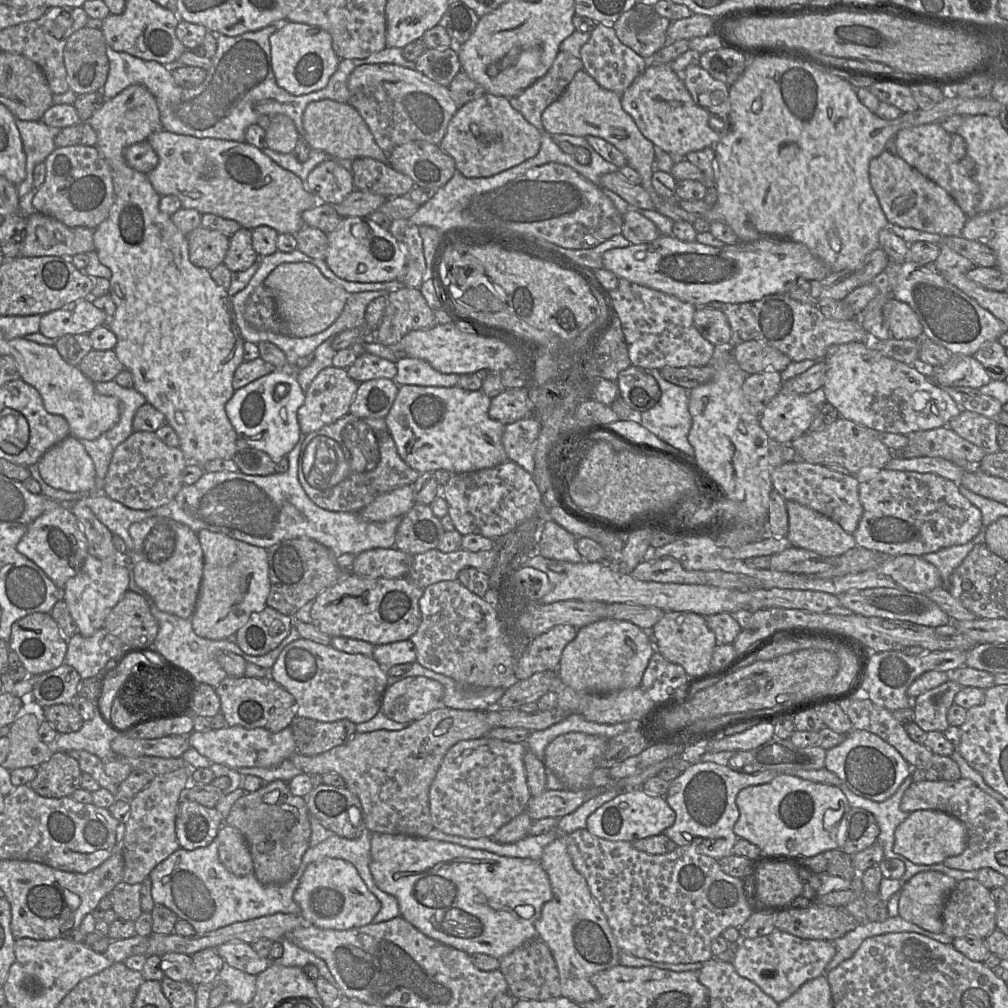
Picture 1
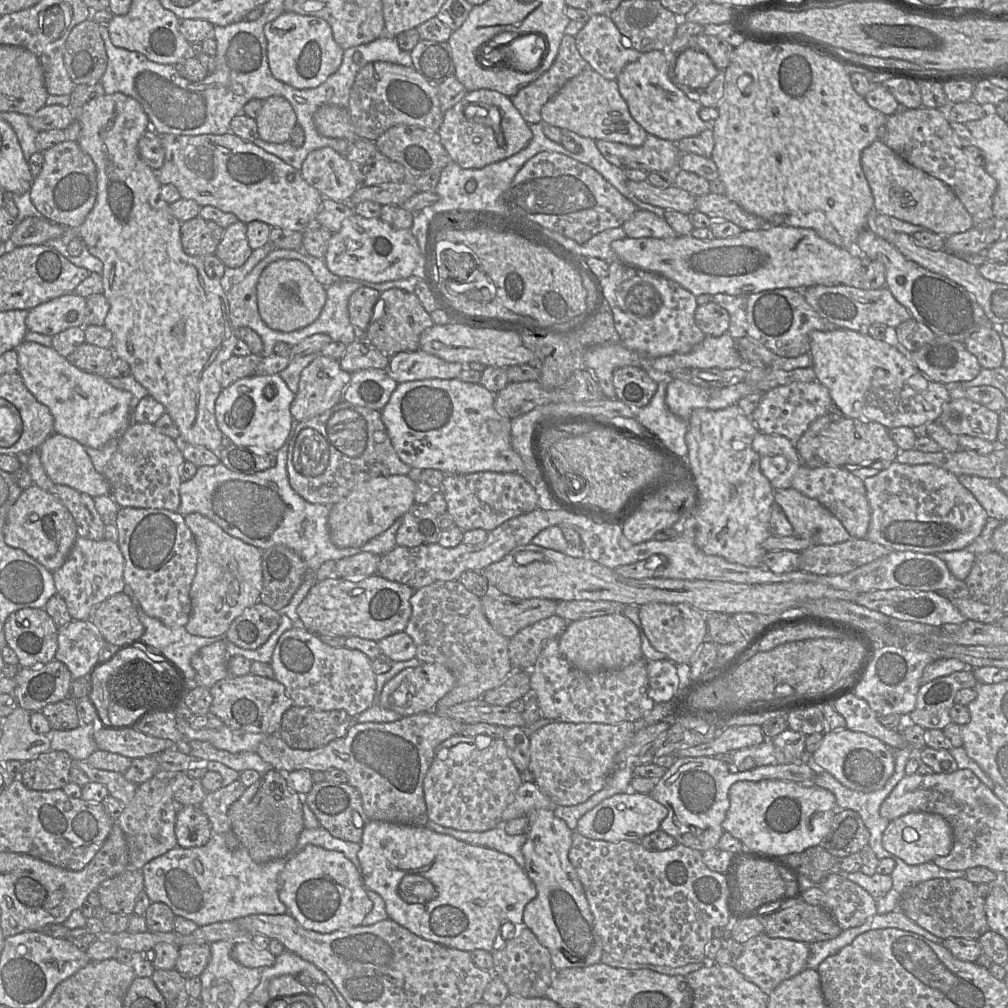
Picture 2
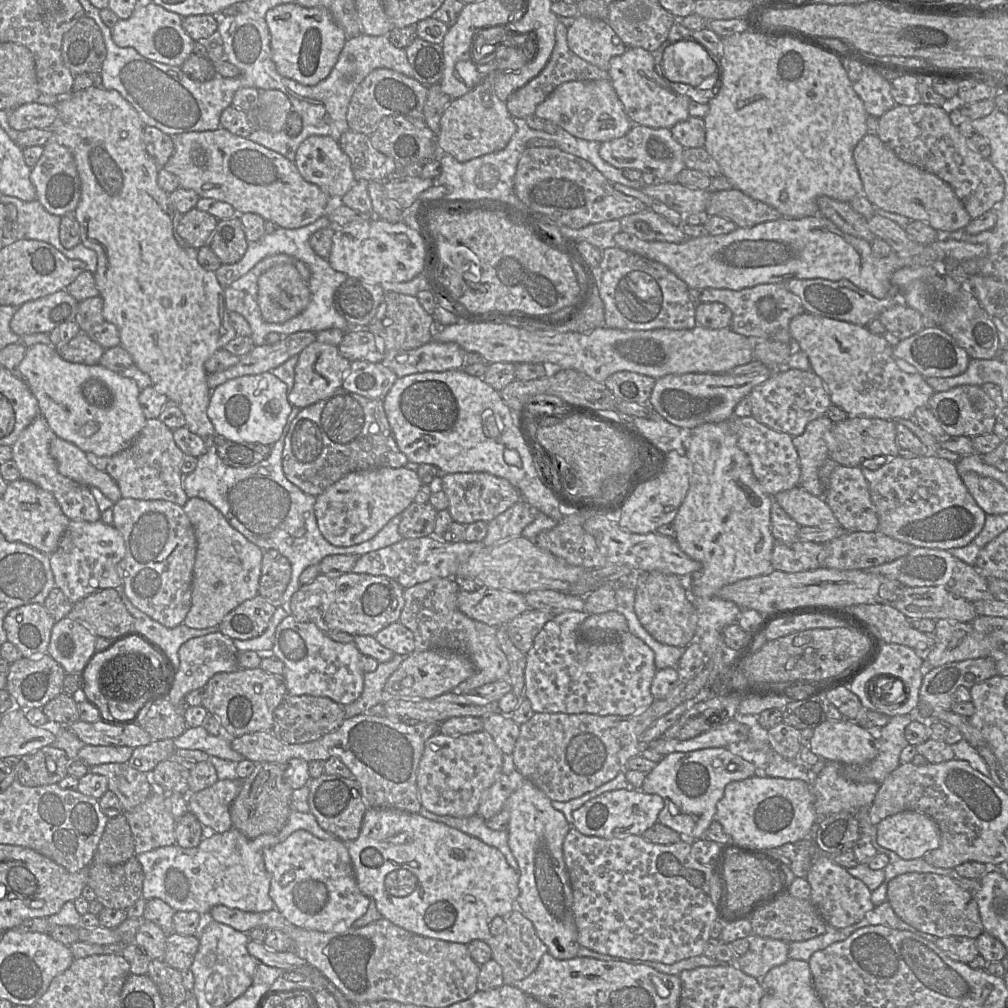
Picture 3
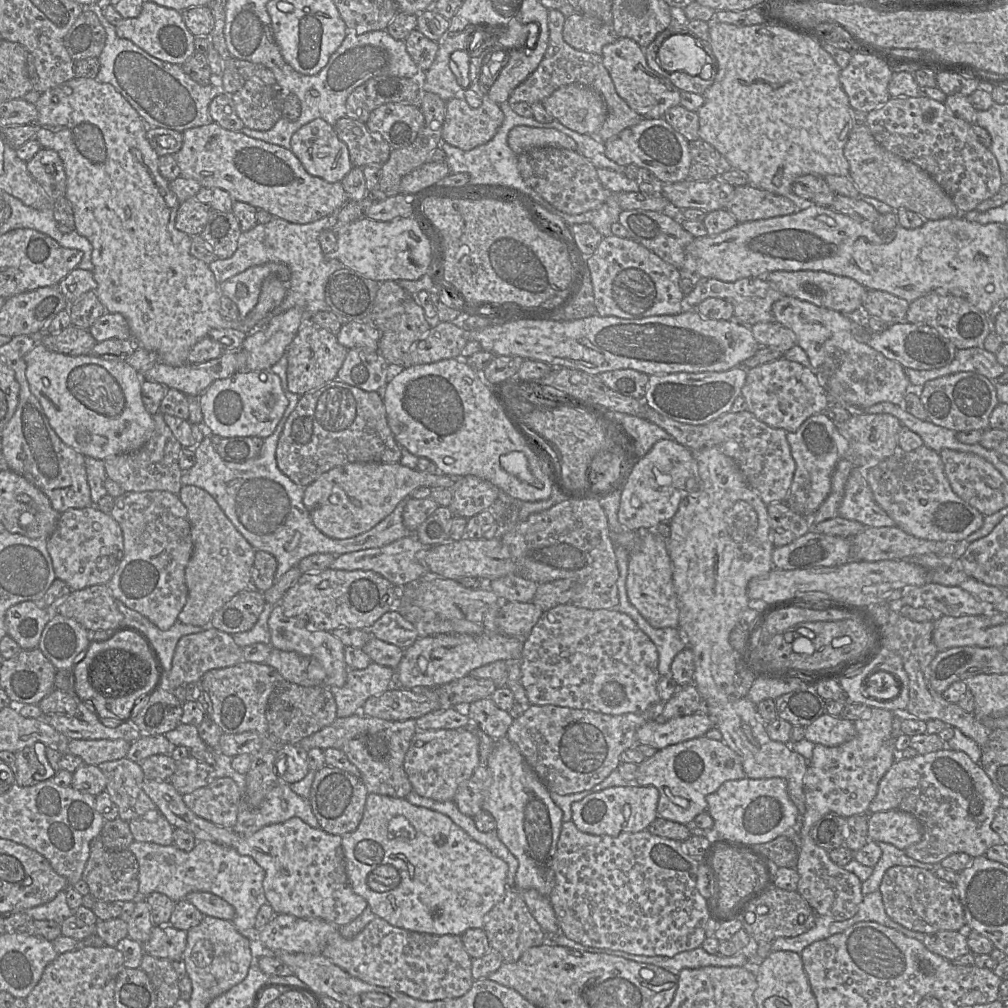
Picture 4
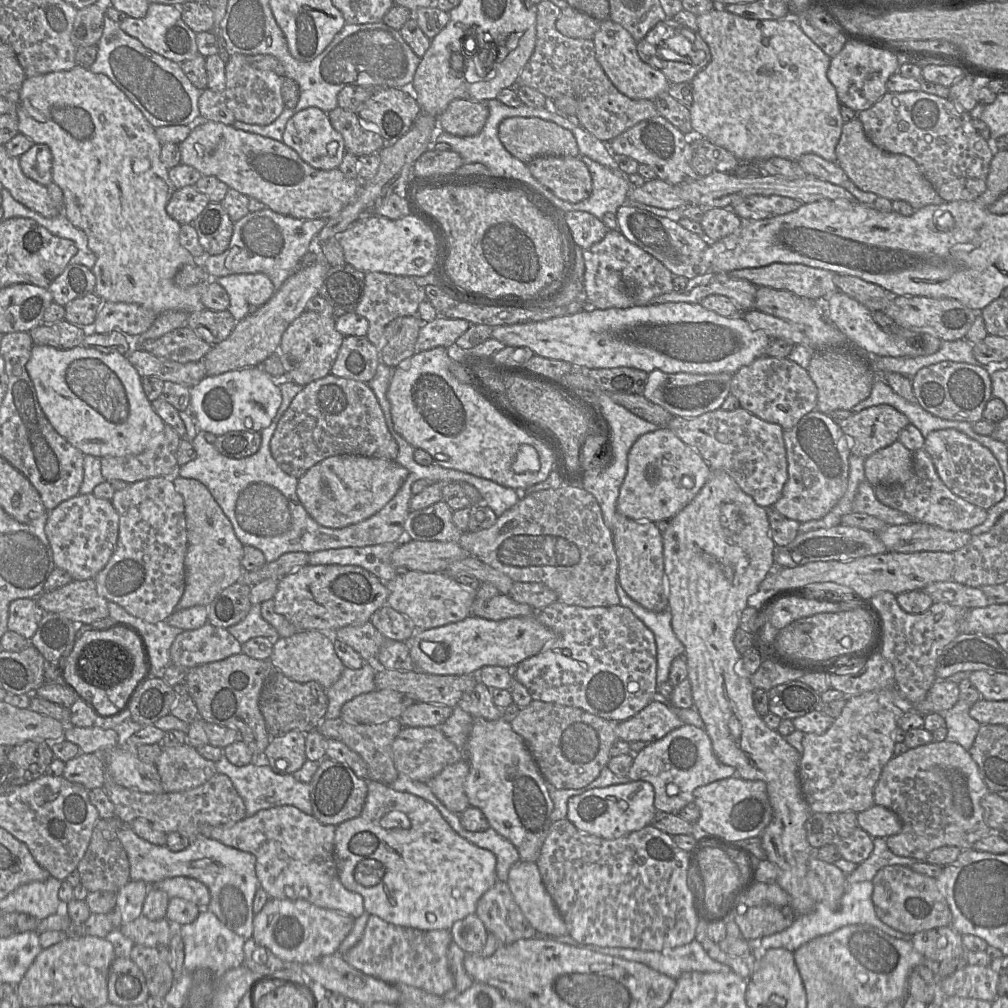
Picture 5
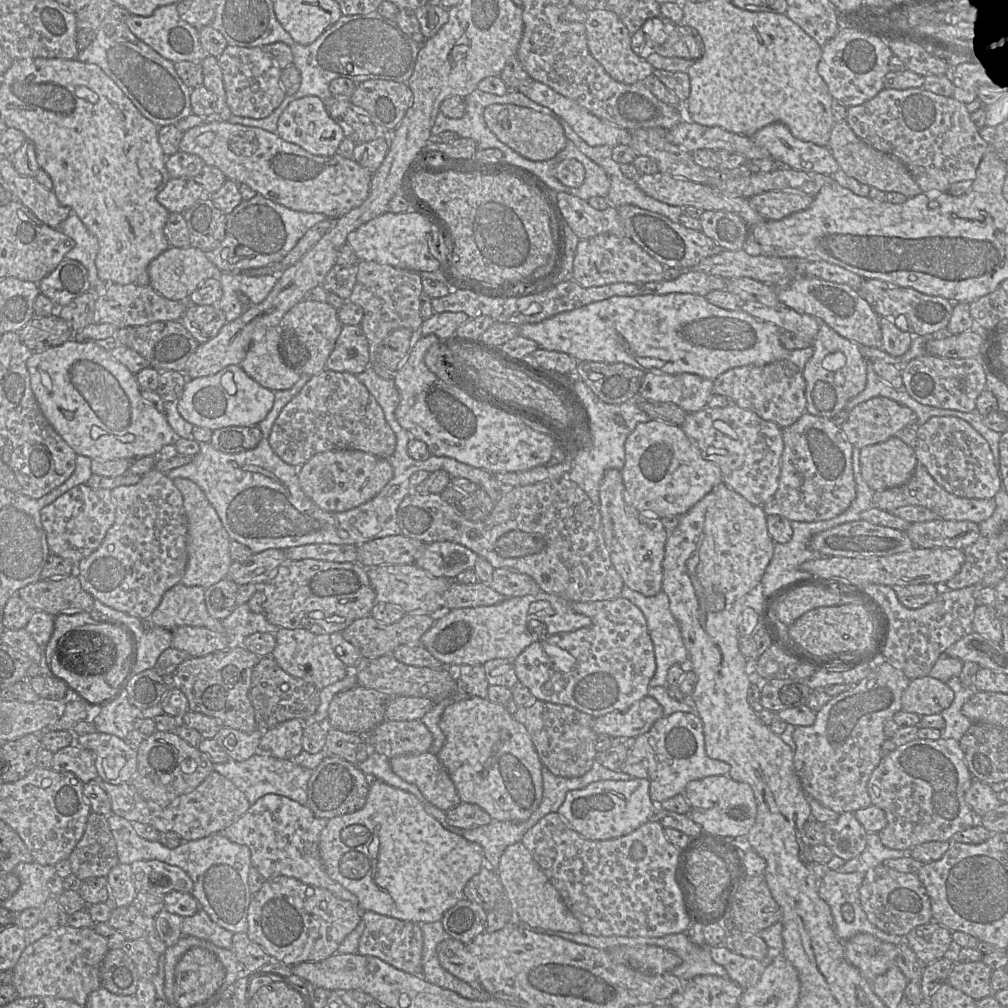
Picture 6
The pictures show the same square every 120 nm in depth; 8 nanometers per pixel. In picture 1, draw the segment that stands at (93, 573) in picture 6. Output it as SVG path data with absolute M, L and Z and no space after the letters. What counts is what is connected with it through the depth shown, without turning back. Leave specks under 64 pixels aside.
M151 517L129 527L133 540L130 569L135 583L162 612L191 618L203 575L203 551L197 534L188 526L166 517Z

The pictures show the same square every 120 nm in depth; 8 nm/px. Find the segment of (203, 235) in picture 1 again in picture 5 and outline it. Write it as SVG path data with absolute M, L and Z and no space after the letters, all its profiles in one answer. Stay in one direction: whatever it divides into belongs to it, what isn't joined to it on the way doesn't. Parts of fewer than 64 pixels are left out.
M195 185L185 186L180 189L175 189L169 202L166 205L167 214L180 225L191 224L195 218L204 210L209 203L208 197L199 192Z

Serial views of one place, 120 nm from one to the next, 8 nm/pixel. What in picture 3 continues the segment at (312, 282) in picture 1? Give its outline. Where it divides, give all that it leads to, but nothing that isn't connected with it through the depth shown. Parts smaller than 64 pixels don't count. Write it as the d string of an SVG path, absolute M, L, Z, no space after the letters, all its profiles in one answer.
M279 264L258 278L257 302L263 319L284 323L300 314L309 304L311 292L295 266Z

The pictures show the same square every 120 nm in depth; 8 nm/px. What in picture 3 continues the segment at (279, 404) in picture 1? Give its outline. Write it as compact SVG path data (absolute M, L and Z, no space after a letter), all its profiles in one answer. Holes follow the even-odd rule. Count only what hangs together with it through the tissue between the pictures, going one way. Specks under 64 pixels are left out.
M264 372L230 379L217 386L210 395L207 416L214 427L216 435L223 436L232 442L261 443L272 446L281 437L292 407L293 405L288 400L287 385L271 372ZM273 399L280 402L280 411L278 413L266 411L267 404Z

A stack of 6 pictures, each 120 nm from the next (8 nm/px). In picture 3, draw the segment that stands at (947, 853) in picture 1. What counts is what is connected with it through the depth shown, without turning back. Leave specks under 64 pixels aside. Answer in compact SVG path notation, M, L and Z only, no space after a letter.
M903 811L881 820L877 825L877 842L880 846L897 853L906 860L922 858L929 851L939 847L940 830L928 815L915 811Z

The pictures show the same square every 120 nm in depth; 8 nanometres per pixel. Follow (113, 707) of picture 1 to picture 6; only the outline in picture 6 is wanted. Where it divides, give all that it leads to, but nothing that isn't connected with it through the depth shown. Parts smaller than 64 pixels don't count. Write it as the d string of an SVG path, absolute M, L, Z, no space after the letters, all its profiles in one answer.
M82 611L55 616L54 630L44 652L53 675L95 708L112 700L124 688L135 661L135 642L125 626L98 622L89 612Z

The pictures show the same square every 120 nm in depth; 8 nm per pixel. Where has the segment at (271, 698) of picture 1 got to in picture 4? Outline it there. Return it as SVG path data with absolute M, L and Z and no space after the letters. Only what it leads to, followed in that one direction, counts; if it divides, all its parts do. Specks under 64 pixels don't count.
M240 661L220 669L207 671L197 682L197 702L204 717L213 720L223 733L238 734L256 731L268 735L265 710L273 689L284 680L281 674L267 663Z

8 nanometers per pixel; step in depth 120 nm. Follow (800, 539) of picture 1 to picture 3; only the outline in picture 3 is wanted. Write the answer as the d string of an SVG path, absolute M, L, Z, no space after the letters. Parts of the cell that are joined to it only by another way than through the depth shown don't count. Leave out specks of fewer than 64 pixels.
M800 486L781 491L771 497L801 527L840 525L823 497L814 496Z

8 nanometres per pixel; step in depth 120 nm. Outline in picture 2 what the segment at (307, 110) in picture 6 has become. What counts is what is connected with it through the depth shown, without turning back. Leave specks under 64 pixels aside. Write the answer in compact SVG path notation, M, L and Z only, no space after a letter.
M328 146L311 151L300 173L324 198L335 202L347 202L358 188L347 158Z

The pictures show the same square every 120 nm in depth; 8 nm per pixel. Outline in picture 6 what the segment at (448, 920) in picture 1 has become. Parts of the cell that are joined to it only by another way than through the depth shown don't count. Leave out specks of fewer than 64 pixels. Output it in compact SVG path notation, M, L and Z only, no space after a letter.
M379 780L370 782L367 800L361 809L328 820L319 837L319 851L329 877L357 897L361 917L362 911L371 911L413 923L441 921L444 913L464 898L463 891L467 882L486 865L483 848L479 844L468 841L463 836L445 829L434 817L425 811L422 803L411 793L392 787Z

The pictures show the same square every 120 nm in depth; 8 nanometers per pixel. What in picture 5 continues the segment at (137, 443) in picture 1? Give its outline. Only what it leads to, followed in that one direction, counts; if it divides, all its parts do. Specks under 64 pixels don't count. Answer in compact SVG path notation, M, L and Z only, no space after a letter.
M165 423L161 443L138 455L101 458L105 481L122 480L130 484L154 477L170 477L179 469L177 450L181 437Z

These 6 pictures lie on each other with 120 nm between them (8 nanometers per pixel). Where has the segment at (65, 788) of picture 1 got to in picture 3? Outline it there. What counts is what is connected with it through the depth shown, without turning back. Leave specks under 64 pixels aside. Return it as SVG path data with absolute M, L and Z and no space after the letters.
M44 746L20 757L16 777L22 785L29 787L58 784L68 775L68 761L63 749Z

